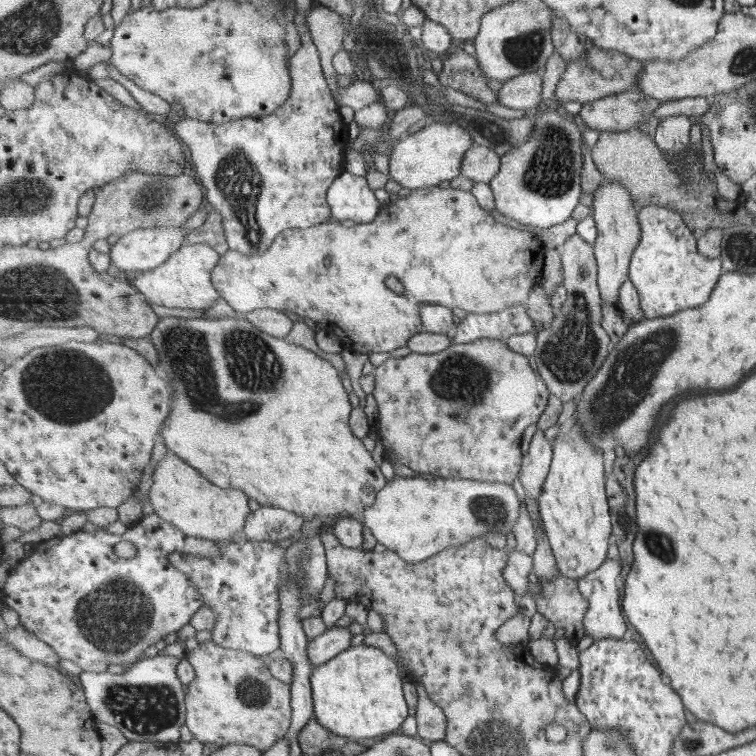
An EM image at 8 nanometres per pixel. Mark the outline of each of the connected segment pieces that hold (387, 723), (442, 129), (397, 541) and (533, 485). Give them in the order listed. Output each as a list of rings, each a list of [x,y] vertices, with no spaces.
[[[365,642],[315,667],[311,675],[315,718],[326,730],[355,741],[400,733],[401,724],[409,716],[400,669],[395,658]]]
[[[432,123],[413,134],[399,139],[391,147],[389,156],[389,178],[403,188],[422,189],[438,186],[461,176],[461,165],[465,154],[475,146],[471,132],[460,123]]]
[[[395,476],[377,495],[376,502],[364,511],[364,526],[373,532],[373,536],[387,549],[394,551],[409,563],[421,563],[435,554],[451,547],[461,547],[477,537],[487,533],[515,534],[514,527],[519,519],[521,502],[511,484],[481,482],[469,479],[435,476],[425,480],[420,477]]]
[[[537,430],[530,442],[530,448],[524,456],[524,464],[521,465],[521,473],[518,476],[519,482],[523,486],[526,496],[530,496],[533,501],[537,501],[537,506],[539,506],[538,500],[543,493],[543,486],[550,472],[554,457],[554,444],[545,438],[543,430]]]

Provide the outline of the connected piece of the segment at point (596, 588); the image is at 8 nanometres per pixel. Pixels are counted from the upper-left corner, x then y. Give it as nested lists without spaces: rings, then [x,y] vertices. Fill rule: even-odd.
[[[608,559],[599,569],[587,574],[579,580],[580,591],[589,601],[589,610],[585,614],[584,628],[588,636],[597,639],[616,638],[623,639],[627,636],[627,620],[623,616],[623,602],[621,602],[621,588],[619,576],[623,576],[624,566],[619,559]]]

